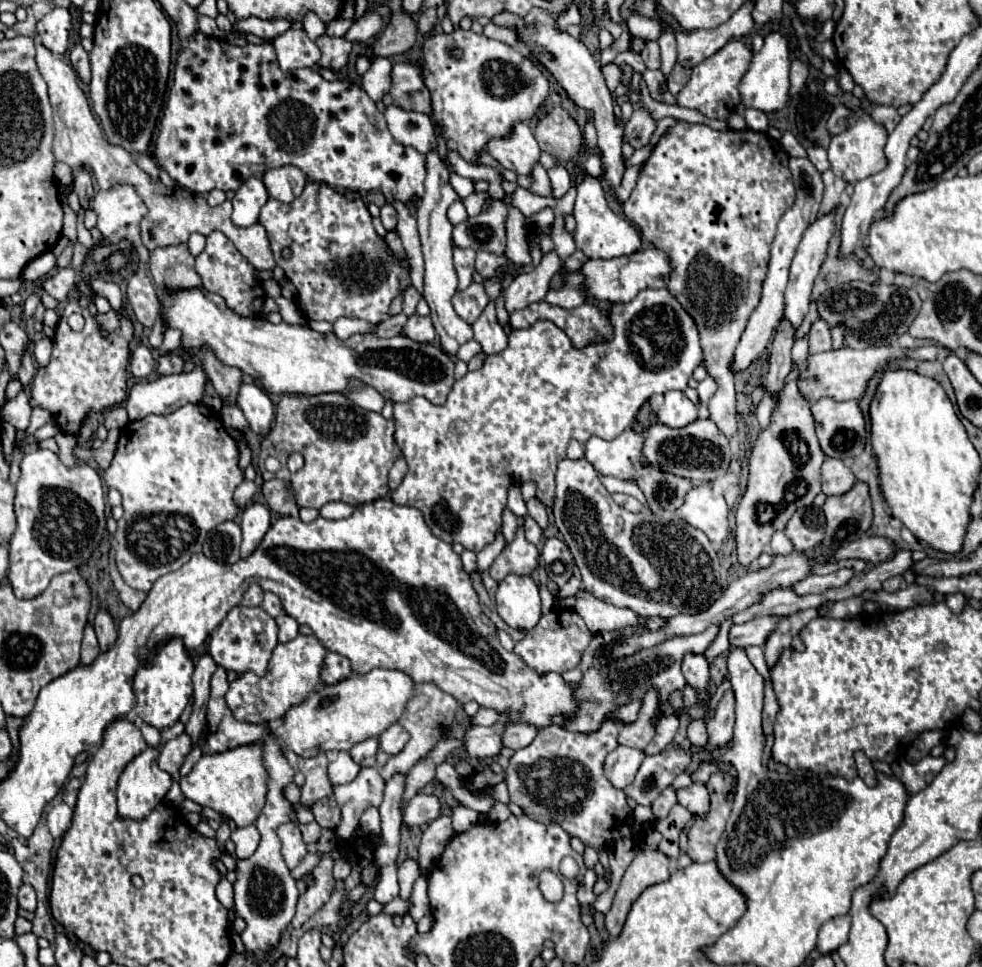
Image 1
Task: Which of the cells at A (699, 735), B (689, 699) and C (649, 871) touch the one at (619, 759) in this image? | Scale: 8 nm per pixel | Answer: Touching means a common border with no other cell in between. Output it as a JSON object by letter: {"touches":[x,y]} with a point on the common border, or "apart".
{"A":"apart","B":"apart","C":"apart"}

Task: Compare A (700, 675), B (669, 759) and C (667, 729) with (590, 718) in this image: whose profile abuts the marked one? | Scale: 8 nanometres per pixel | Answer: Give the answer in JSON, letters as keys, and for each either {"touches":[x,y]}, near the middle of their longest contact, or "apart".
{"A":{"touches":[682,663]},"B":"apart","C":{"touches":[665,716]}}

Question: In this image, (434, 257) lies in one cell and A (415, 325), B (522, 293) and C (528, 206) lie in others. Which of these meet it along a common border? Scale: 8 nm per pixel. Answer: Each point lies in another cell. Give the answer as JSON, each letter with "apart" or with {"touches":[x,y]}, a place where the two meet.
{"A":{"touches":[434,328]},"B":"apart","C":"apart"}

